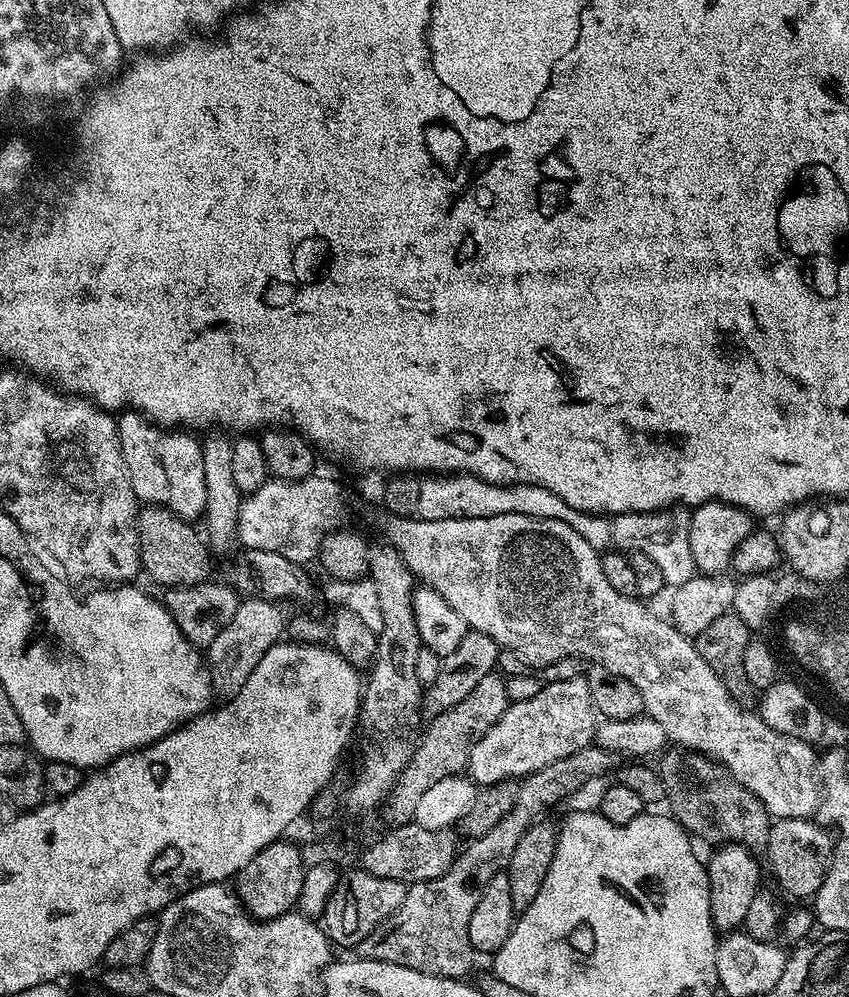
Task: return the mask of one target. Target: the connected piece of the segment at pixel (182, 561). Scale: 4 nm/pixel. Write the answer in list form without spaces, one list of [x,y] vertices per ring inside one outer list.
[[[144,506],[136,518],[138,542],[140,543],[140,566],[143,575],[149,576],[156,584],[164,584],[165,589],[181,588],[187,584],[202,584],[212,572],[213,553],[208,541],[191,523],[168,508]]]

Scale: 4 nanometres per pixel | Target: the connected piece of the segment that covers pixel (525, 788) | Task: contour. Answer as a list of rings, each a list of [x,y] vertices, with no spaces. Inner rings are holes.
[[[589,746],[578,750],[574,754],[566,754],[566,758],[558,758],[557,762],[548,763],[542,770],[534,771],[523,777],[517,785],[516,796],[510,810],[502,818],[486,830],[486,834],[475,837],[468,849],[461,851],[455,857],[452,865],[438,878],[432,881],[420,881],[409,887],[406,894],[406,902],[402,902],[400,909],[390,918],[383,920],[366,938],[358,945],[358,952],[365,960],[381,960],[398,966],[406,966],[410,970],[422,970],[426,974],[445,976],[451,980],[467,977],[472,968],[474,953],[470,946],[470,914],[474,914],[474,906],[478,906],[480,890],[494,878],[494,874],[505,871],[510,862],[510,854],[518,847],[518,842],[530,826],[534,826],[552,807],[558,805],[562,800],[568,800],[575,792],[580,792],[595,776],[604,776],[618,763],[618,757],[614,752],[608,752],[599,746]]]

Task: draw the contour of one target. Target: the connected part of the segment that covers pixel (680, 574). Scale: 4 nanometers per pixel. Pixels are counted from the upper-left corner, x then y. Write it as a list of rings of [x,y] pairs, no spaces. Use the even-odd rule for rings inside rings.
[[[684,506],[665,508],[662,512],[623,512],[621,516],[611,517],[611,547],[625,554],[646,554],[662,569],[665,585],[677,588],[698,575],[694,554],[690,554],[691,517],[691,511]]]

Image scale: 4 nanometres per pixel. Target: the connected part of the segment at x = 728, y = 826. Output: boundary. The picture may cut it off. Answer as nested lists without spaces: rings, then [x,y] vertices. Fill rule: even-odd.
[[[688,750],[665,751],[659,757],[660,766],[658,773],[664,789],[667,792],[666,804],[672,807],[671,815],[680,821],[680,825],[693,837],[701,836],[704,840],[709,840],[712,846],[723,846],[725,844],[738,844],[742,848],[748,849],[753,854],[760,854],[767,849],[772,820],[768,811],[764,809],[764,804],[746,786],[742,786],[732,777],[732,773],[723,764],[715,759],[693,754]]]

